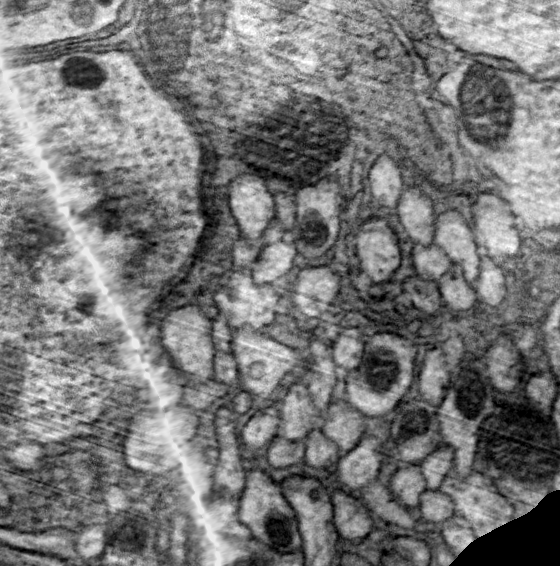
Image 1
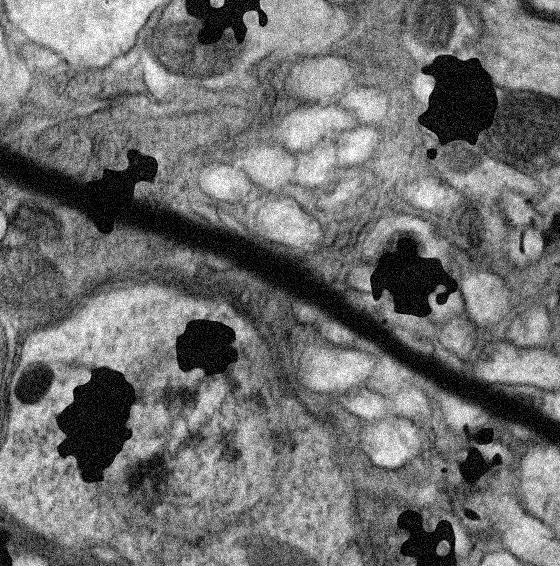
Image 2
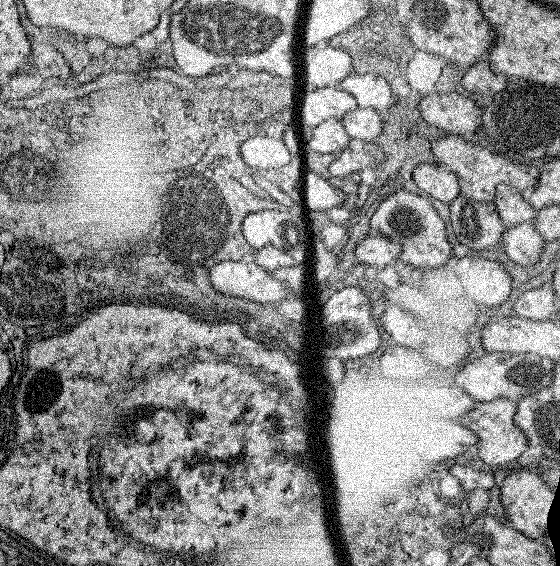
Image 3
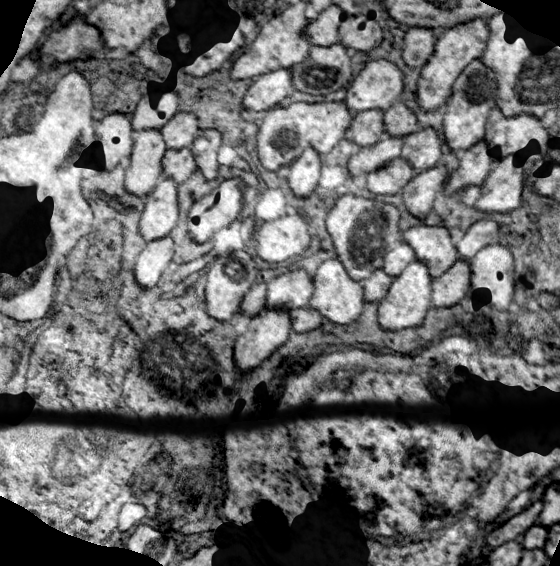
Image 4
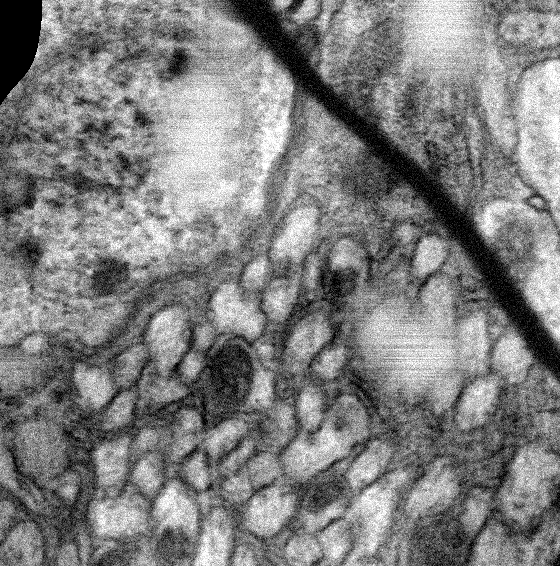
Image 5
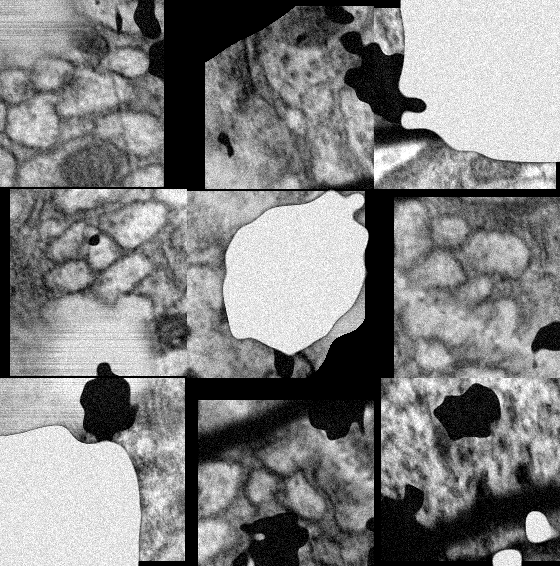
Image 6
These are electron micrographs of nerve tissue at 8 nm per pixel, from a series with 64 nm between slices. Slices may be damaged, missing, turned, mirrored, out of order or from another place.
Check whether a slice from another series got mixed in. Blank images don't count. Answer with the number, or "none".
none

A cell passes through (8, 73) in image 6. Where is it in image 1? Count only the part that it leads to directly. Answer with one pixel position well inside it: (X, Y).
(435, 509)

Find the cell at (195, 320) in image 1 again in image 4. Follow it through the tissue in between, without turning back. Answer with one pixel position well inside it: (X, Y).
(409, 298)

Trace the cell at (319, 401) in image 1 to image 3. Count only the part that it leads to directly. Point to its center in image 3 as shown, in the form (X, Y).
(412, 299)

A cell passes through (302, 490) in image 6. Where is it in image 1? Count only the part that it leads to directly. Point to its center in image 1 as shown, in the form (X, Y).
(297, 412)

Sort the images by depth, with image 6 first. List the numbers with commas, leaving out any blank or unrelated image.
6, 5, 4, 3, 2, 1

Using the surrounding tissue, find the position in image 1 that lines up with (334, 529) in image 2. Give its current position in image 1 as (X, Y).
(49, 429)

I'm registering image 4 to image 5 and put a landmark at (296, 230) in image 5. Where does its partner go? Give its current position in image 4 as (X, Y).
(261, 335)

